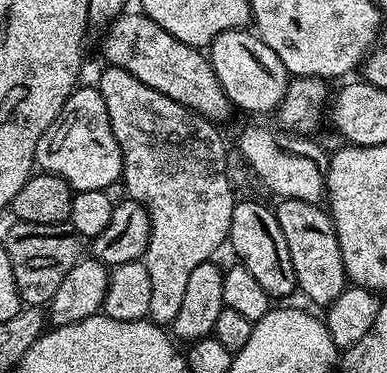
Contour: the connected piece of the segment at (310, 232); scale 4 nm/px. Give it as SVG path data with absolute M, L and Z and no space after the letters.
M282 199L276 203L279 230L283 230L283 238L287 238L287 250L291 250L291 266L295 266L300 295L305 295L311 303L320 306L335 303L347 287L347 277L343 254L339 254L339 238L335 234L333 219L320 203Z

